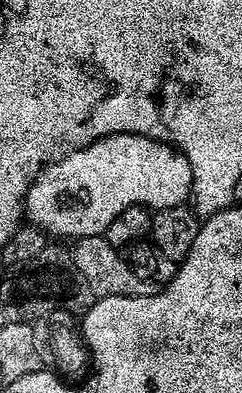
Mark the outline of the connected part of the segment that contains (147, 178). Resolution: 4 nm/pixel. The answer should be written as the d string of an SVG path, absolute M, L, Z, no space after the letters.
M114 133L94 141L89 147L44 164L34 174L25 196L25 217L32 226L38 226L43 233L52 237L101 237L106 234L109 223L125 207L141 205L145 209L158 211L184 204L191 195L191 165L174 145L156 141L154 137L142 137L136 133Z

